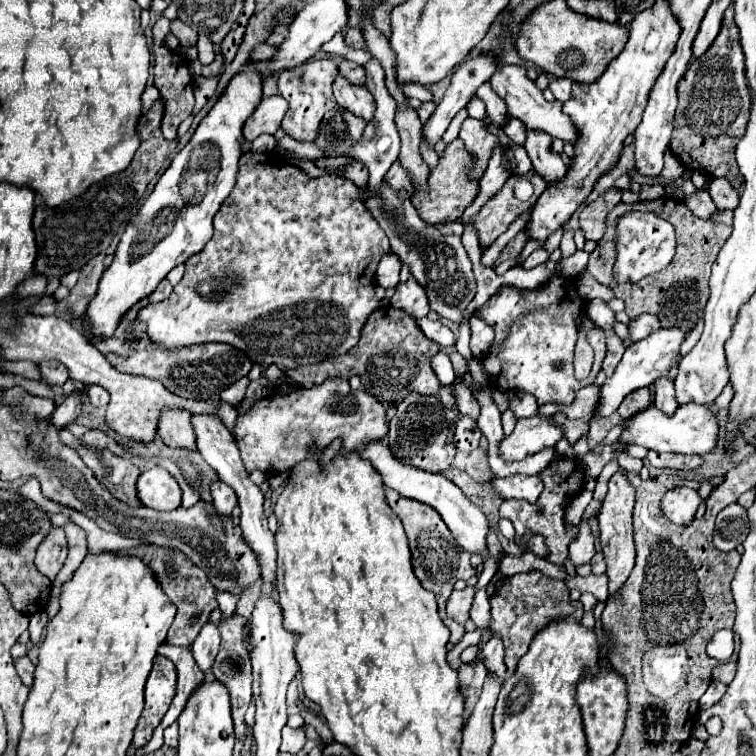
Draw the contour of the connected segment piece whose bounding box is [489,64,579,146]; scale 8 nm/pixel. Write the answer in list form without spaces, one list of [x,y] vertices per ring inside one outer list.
[[[503,64],[503,66],[497,66],[495,74],[489,78],[493,90],[505,100],[507,104],[507,112],[511,118],[517,118],[521,120],[529,130],[539,130],[539,132],[545,132],[549,134],[551,138],[557,138],[561,142],[567,142],[571,146],[575,146],[577,142],[577,136],[579,132],[575,130],[575,124],[571,122],[571,118],[567,118],[567,114],[563,114],[563,104],[561,102],[547,102],[543,98],[543,92],[535,86],[535,82],[531,82],[527,76],[525,76],[525,68],[521,66],[513,66],[513,64]]]

